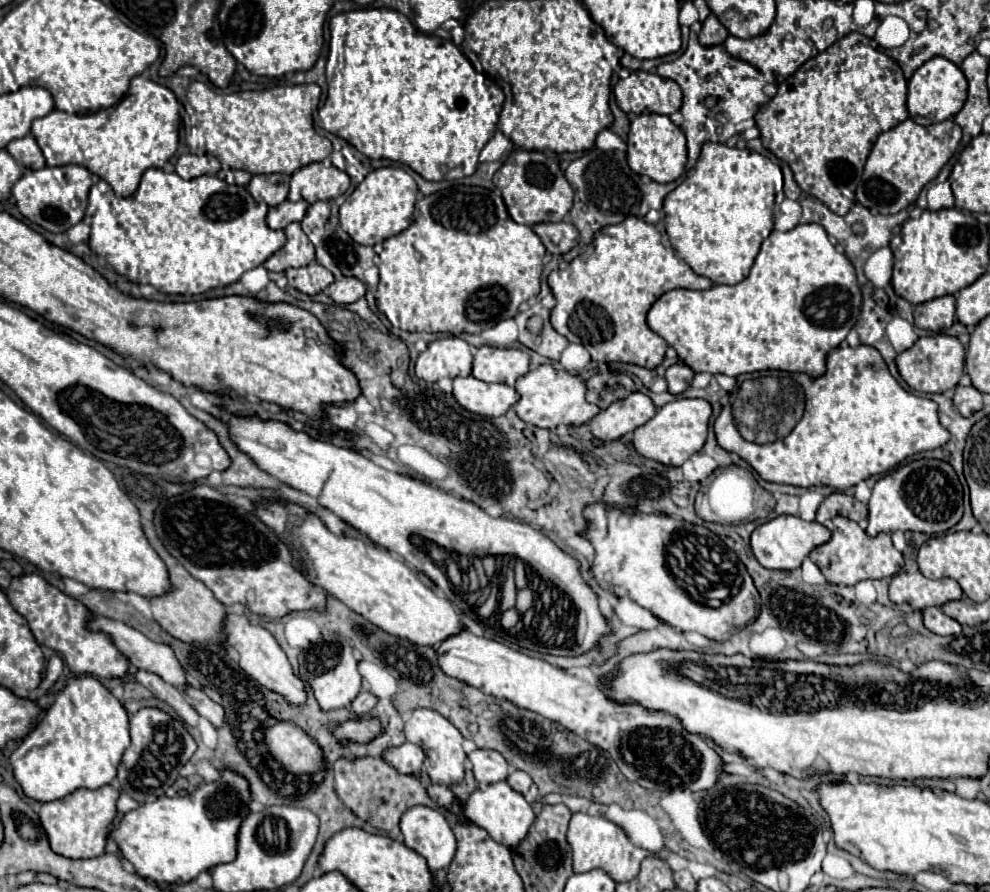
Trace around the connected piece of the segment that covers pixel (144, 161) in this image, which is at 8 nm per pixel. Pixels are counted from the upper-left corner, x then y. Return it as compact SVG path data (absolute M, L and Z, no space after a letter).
M142 76L132 78L126 96L104 110L92 114L66 114L52 110L48 116L32 122L36 138L48 166L80 164L98 178L106 180L118 196L136 192L142 174L148 168L162 168L178 148L180 104L172 90Z

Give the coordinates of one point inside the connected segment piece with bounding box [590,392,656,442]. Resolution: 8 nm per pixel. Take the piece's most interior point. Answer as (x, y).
(624, 416)

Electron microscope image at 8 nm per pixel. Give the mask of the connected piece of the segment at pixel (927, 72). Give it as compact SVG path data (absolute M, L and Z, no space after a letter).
M942 56L930 58L914 72L914 76L908 82L906 106L908 106L910 118L922 126L944 122L962 110L966 102L966 92L968 92L968 82L964 78L964 72L956 64L952 64Z

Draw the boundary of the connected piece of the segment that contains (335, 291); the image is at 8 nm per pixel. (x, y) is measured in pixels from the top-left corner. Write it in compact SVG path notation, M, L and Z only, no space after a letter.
M342 278L334 284L330 284L330 288L328 288L328 296L336 304L342 304L342 306L356 302L364 294L366 294L366 286L358 278Z

